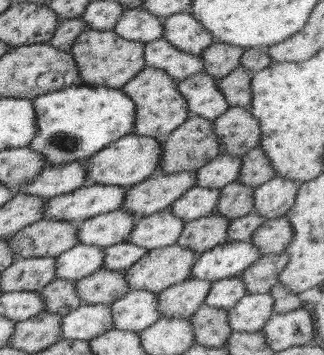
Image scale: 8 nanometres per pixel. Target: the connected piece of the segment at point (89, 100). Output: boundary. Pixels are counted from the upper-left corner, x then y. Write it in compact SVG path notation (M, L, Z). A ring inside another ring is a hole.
M82 83L37 96L32 101L38 125L28 147L40 153L50 166L87 162L111 142L130 134L134 126L134 101L120 88Z

